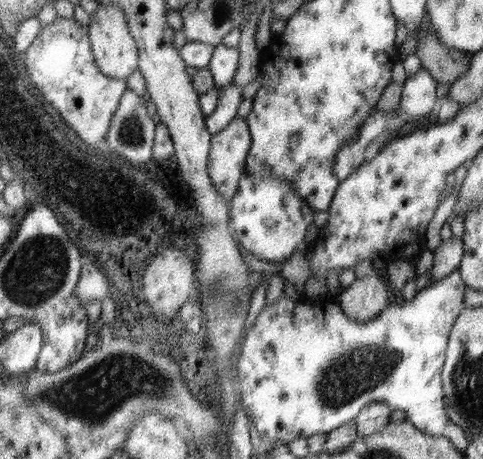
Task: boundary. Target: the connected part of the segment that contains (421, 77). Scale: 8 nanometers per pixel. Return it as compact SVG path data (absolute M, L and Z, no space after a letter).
M425 67L405 80L399 103L400 118L403 122L406 122L408 118L415 119L431 114L431 110L435 108L439 100L437 86L439 86L439 81L429 74Z

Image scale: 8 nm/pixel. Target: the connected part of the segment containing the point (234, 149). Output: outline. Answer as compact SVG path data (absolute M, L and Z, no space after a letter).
M235 117L226 129L213 135L209 173L216 190L229 201L240 189L252 139L249 123L243 117Z

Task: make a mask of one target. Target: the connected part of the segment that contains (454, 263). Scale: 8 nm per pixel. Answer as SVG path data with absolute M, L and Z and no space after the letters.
M454 235L449 241L442 241L433 250L434 259L432 268L428 271L432 279L437 280L449 276L452 272L459 270L464 250L464 240Z

